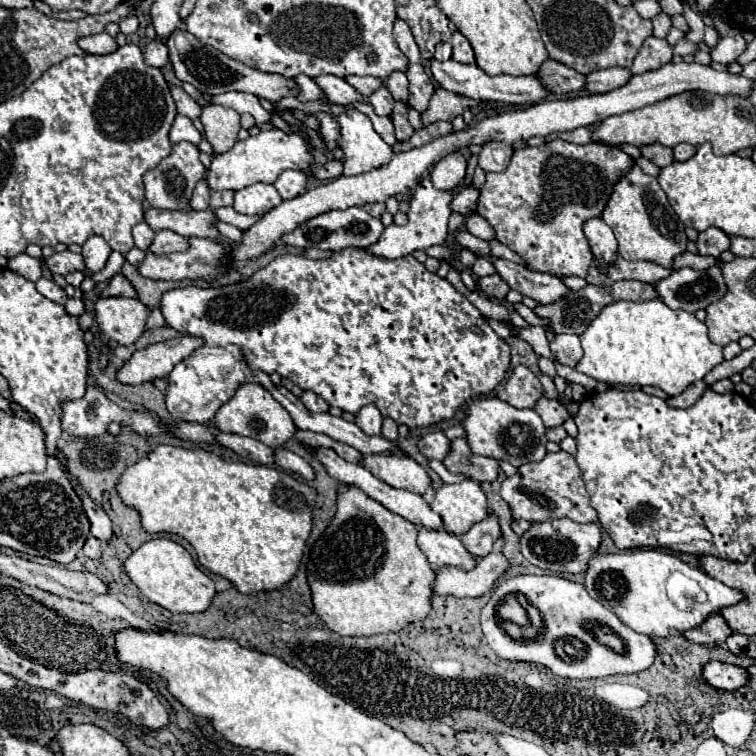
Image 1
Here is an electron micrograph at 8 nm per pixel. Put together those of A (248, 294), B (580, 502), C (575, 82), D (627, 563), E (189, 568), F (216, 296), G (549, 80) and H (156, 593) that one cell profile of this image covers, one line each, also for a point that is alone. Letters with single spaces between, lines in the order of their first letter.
A F
B
C G
D
E H

